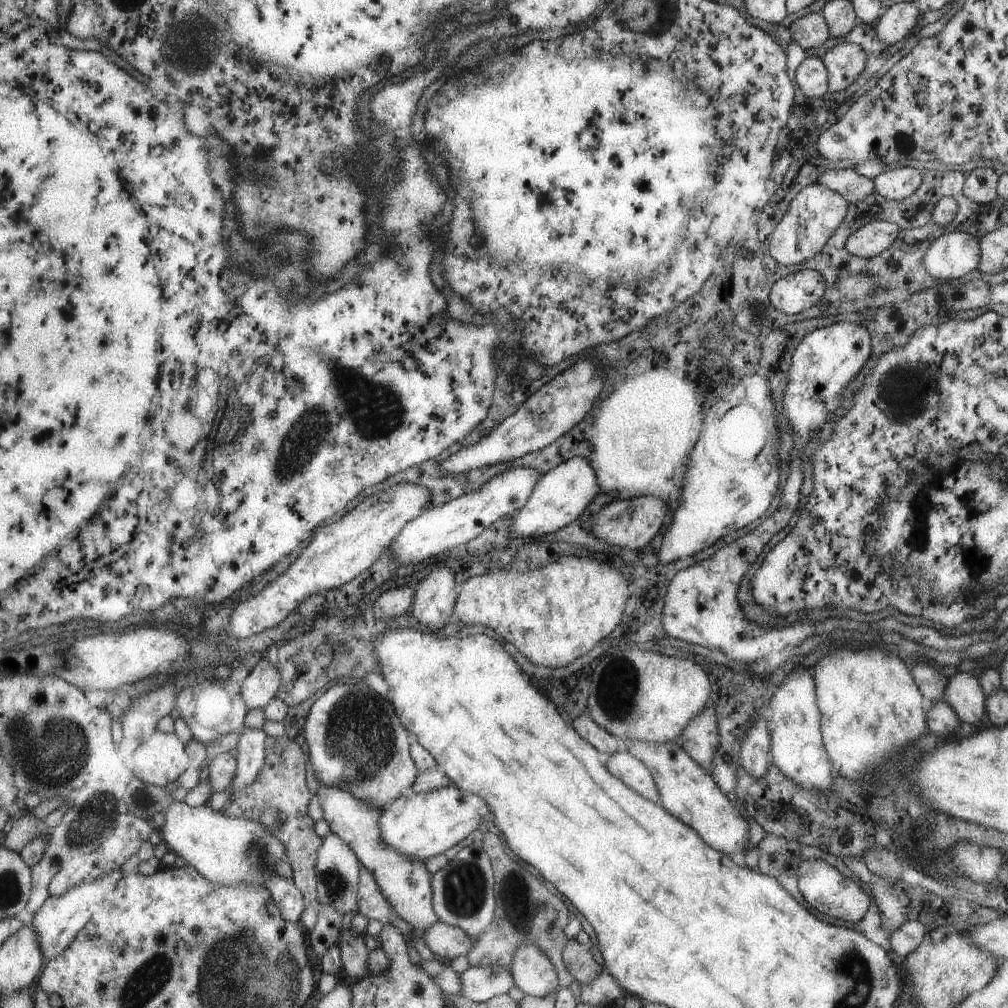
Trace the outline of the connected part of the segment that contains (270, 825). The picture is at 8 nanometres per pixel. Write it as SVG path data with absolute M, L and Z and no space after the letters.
M286 734L277 738L268 736L267 747L267 762L257 780L238 792L235 800L223 810L222 814L255 820L263 824L267 830L275 832L275 836L279 836L288 845L287 860L295 870L293 880L303 892L305 900L305 911L299 924L311 932L317 926L322 910L317 892L316 863L324 838L317 836L315 820L309 816L309 804L313 795L307 786L307 772L305 772L307 754L303 754L299 746L294 744L292 737Z

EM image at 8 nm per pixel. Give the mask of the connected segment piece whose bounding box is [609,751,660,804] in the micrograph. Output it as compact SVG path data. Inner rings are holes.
M621 751L609 756L609 774L617 774L617 778L625 782L625 786L629 784L643 798L659 803L660 794L651 772L629 752Z

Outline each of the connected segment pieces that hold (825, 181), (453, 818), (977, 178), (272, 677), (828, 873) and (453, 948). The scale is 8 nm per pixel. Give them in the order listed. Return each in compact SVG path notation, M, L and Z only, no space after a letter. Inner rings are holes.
M854 169L825 170L816 181L821 186L840 194L850 203L863 200L865 196L875 192L871 179L857 174Z
M454 784L443 790L403 795L383 810L379 818L381 838L389 848L426 863L476 832L477 826L491 818L490 813L489 804L481 796L460 790Z
M975 168L963 182L961 194L975 204L991 203L996 196L997 173L989 168Z
M261 659L242 683L242 696L249 710L266 710L283 689L281 670L269 660Z
M819 858L815 860L801 860L797 864L797 888L809 906L819 913L826 914L837 920L856 923L864 918L869 908L868 896L853 880L845 878L836 867L830 866Z
M442 921L435 922L421 934L429 949L443 958L454 959L461 954L468 954L478 942L478 938L471 938L460 927Z

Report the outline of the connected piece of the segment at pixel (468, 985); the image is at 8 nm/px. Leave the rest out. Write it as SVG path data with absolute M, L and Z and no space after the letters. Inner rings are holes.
M469 967L459 974L460 992L477 1003L491 1001L495 996L508 994L516 986L515 978L505 968Z

